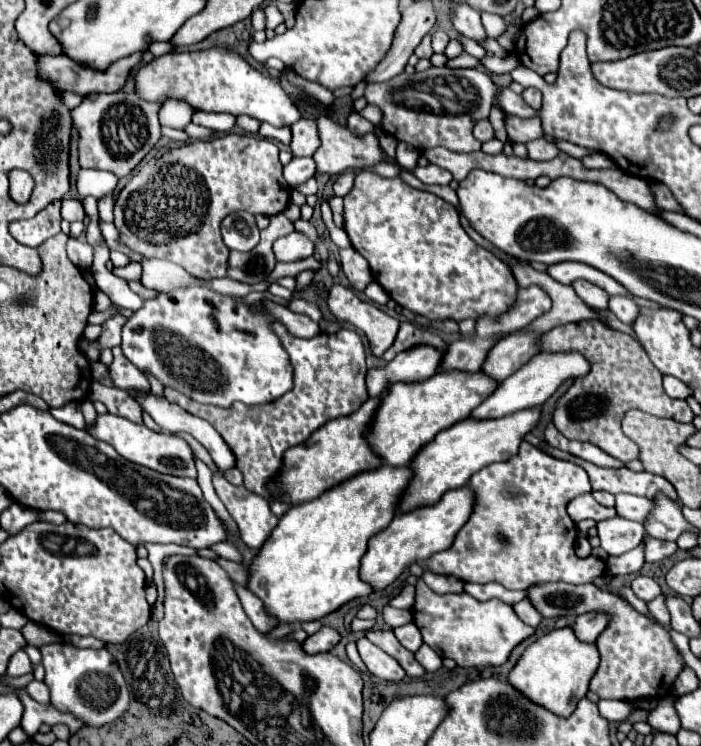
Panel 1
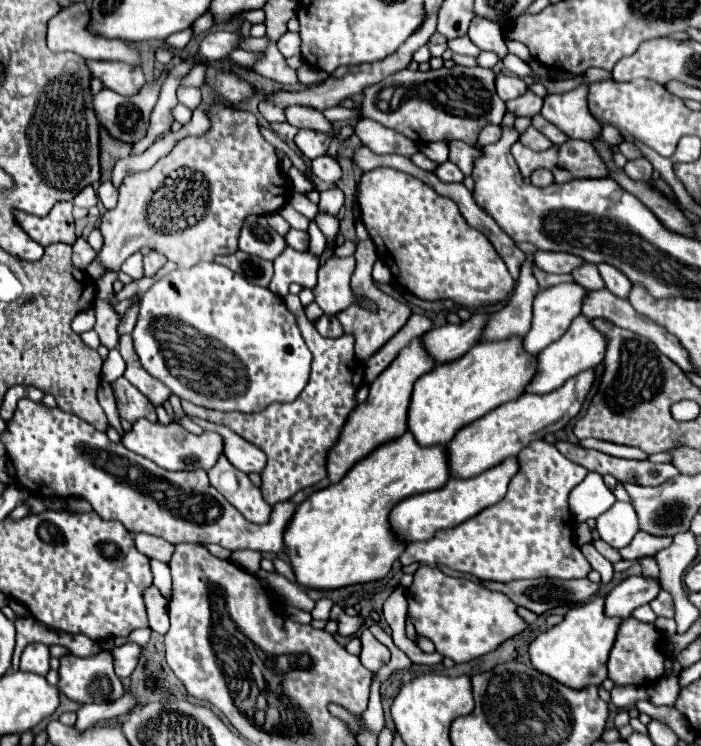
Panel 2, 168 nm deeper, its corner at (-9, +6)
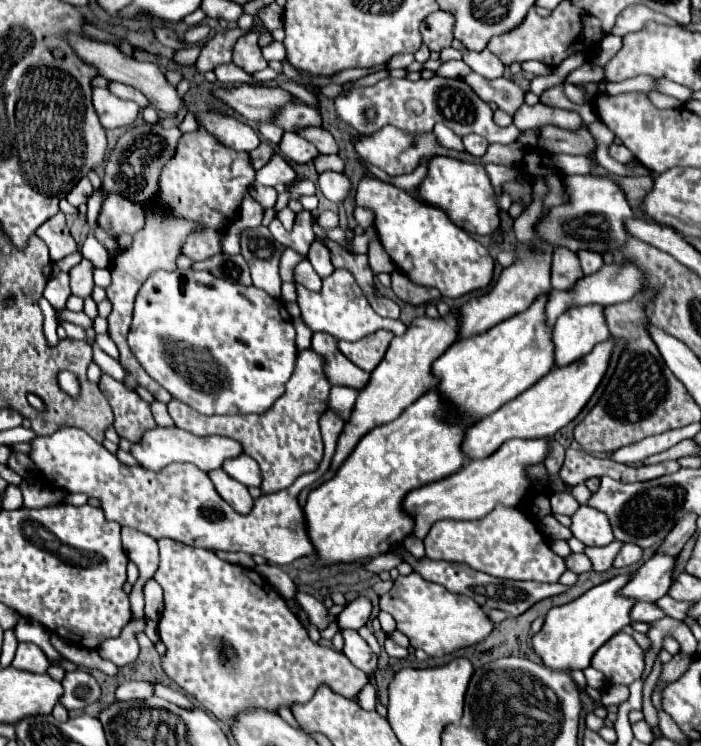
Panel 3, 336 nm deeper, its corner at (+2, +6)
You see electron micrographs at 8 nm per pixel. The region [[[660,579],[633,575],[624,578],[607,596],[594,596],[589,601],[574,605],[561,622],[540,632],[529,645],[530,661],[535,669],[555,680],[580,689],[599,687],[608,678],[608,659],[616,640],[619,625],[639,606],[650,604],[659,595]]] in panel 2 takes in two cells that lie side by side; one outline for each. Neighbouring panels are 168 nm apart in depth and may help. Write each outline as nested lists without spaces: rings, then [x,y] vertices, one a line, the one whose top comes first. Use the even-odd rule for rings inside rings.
[[[643,575],[624,578],[606,596],[606,615],[622,619],[631,617],[631,612],[635,608],[655,600],[660,590],[660,579]]]
[[[594,596],[589,601],[574,605],[561,622],[540,632],[529,645],[530,661],[535,669],[555,680],[580,689],[599,687],[608,678],[608,659],[616,640],[622,618],[609,617],[605,612],[606,596]]]

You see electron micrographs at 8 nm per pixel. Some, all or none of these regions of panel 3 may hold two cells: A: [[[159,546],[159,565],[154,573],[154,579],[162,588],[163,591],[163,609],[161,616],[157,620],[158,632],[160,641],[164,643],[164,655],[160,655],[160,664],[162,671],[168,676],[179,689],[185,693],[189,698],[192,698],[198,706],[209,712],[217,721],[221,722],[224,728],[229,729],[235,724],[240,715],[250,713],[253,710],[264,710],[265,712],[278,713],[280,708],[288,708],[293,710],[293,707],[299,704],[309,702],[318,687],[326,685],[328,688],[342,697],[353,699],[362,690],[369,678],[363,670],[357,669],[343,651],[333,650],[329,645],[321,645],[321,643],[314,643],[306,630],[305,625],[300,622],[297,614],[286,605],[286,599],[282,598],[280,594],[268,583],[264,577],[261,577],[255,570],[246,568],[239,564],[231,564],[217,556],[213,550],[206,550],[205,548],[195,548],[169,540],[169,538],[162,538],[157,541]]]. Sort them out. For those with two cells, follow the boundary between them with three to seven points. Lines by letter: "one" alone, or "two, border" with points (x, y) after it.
A: one

